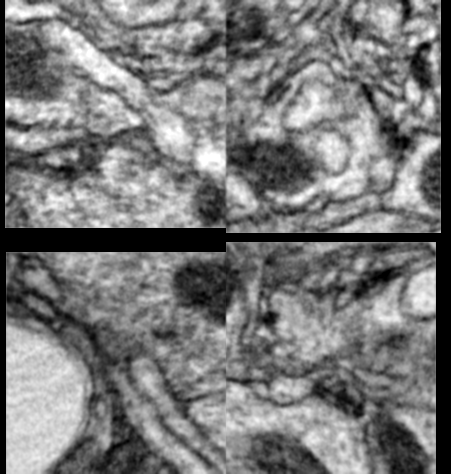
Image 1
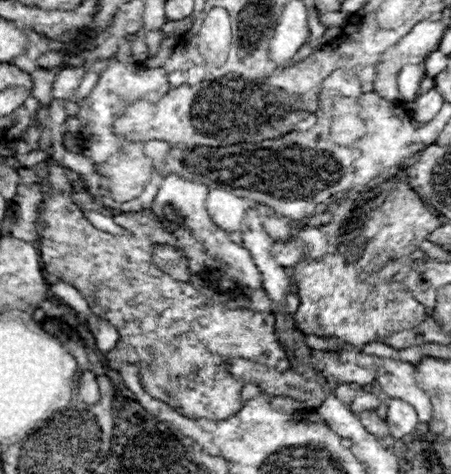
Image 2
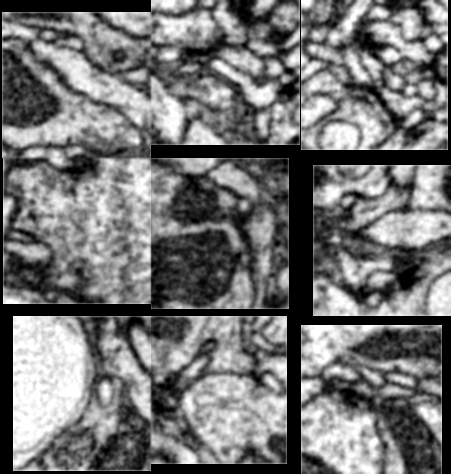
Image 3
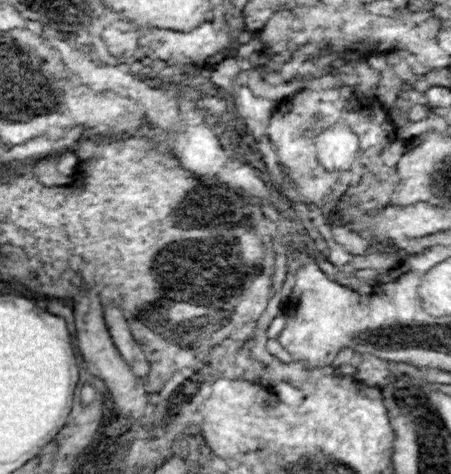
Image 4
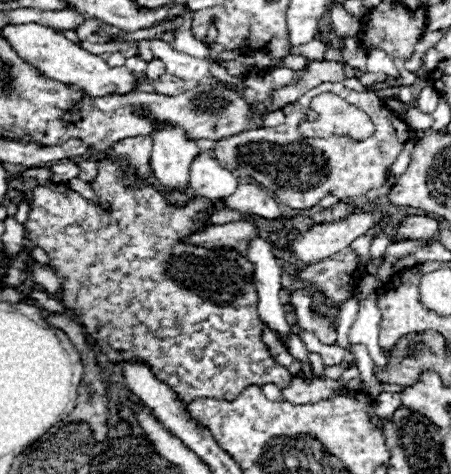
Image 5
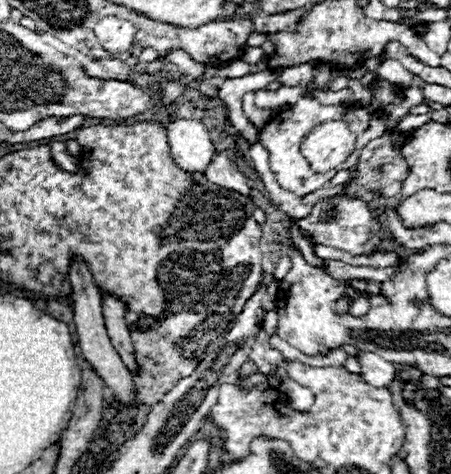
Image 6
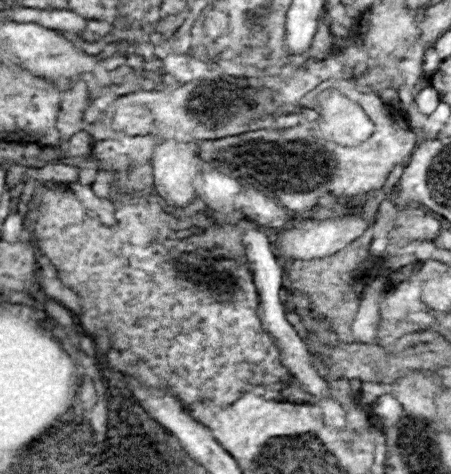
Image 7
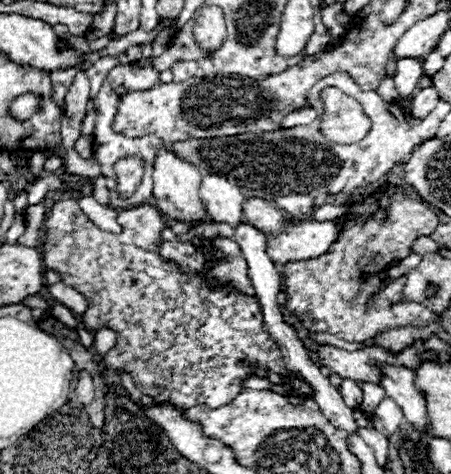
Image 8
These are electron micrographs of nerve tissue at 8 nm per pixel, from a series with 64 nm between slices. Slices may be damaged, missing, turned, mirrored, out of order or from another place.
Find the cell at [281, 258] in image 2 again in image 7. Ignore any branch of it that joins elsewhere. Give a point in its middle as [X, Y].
[317, 239]

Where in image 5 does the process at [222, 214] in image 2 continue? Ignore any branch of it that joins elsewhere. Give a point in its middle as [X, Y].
[207, 177]

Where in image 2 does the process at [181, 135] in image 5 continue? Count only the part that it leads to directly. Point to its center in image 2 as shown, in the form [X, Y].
[180, 207]

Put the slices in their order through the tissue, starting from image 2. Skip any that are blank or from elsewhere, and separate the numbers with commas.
2, 8, 7, 5, 1, 3, 4, 6

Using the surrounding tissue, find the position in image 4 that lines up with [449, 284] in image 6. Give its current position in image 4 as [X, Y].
[450, 283]

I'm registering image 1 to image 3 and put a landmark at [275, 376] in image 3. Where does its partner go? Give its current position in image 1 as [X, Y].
[271, 387]

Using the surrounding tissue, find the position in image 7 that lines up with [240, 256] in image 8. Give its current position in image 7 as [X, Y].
[241, 251]

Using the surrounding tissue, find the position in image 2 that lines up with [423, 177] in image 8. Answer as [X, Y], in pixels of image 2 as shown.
[427, 182]

